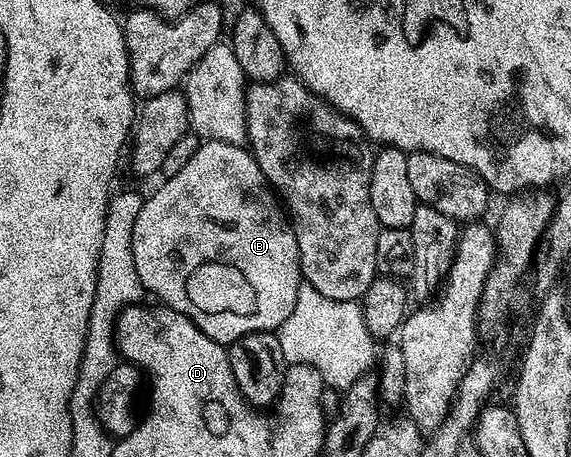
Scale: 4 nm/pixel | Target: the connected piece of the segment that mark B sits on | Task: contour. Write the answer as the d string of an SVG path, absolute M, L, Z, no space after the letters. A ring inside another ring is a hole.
M214 140L204 141L198 148L197 152L193 152L192 159L189 160L189 164L185 164L185 168L181 168L181 172L170 175L155 191L152 192L151 198L149 197L144 201L141 212L137 216L137 224L133 224L133 264L137 264L137 276L141 280L144 291L148 295L156 294L158 301L162 305L169 307L171 310L181 312L189 320L193 320L197 324L197 328L201 328L201 332L205 332L205 336L209 336L214 342L222 342L224 344L230 344L235 342L241 336L246 334L252 334L258 330L269 330L272 332L278 331L279 325L281 325L285 319L289 316L289 312L293 312L293 304L297 304L297 292L303 282L303 273L301 272L301 264L299 263L299 249L297 248L297 236L293 232L288 215L285 213L284 207L281 205L280 199L277 197L276 191L273 189L267 177L261 172L261 168L257 164L254 154L251 153L250 149L244 148L243 146L234 146L228 142L217 142Z

